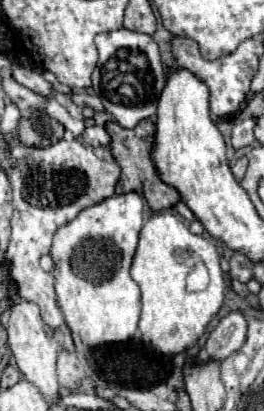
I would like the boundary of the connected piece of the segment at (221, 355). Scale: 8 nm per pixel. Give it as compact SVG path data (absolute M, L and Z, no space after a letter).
M230 311L220 319L216 329L210 333L206 345L200 349L198 359L206 361L210 357L214 359L226 359L234 351L238 351L246 341L246 317L242 311Z

